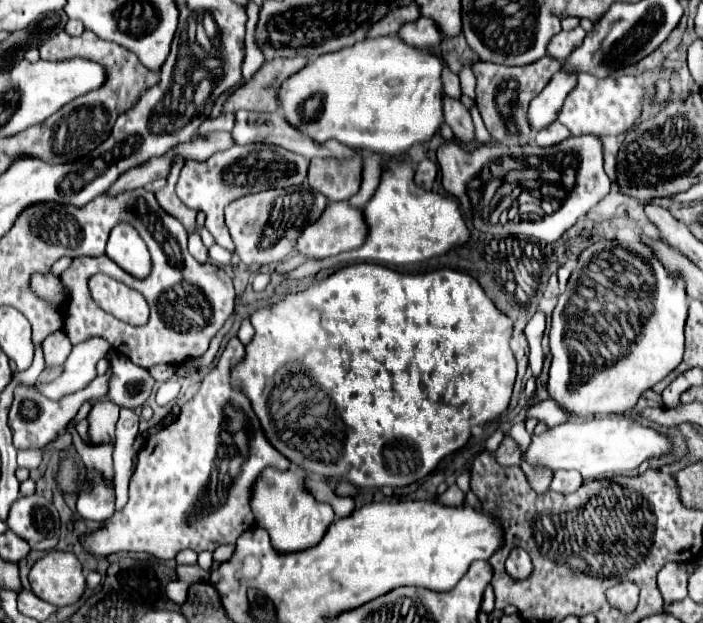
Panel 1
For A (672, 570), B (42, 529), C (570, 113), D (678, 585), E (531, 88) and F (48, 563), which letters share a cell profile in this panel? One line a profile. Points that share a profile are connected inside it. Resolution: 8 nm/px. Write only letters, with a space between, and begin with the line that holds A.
A D
B
C
E
F

